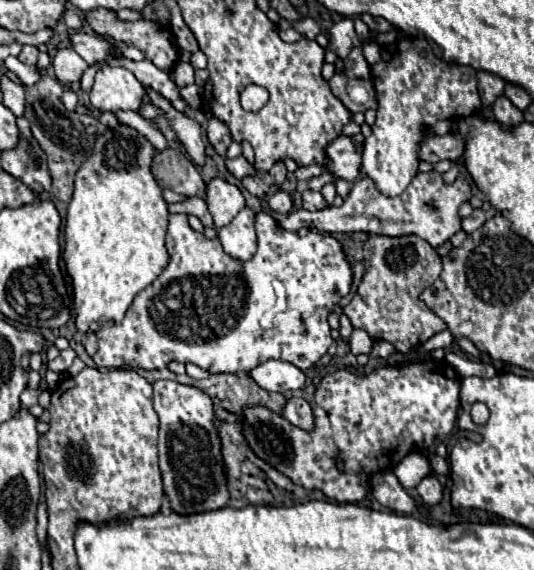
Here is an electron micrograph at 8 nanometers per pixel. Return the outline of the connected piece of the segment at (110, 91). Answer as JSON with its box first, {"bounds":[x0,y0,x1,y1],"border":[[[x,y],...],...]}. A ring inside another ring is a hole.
{"bounds":[89,66,145,112],"border":[[[105,66],[95,74],[95,84],[89,92],[91,106],[99,112],[139,110],[145,88],[125,68]]]}

